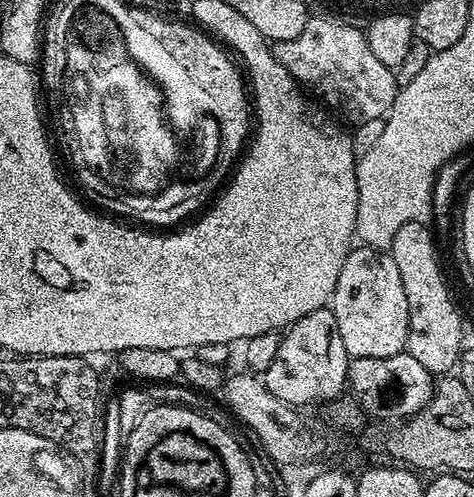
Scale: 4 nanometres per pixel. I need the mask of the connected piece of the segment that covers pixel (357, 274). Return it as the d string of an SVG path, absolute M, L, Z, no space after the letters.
M351 247L340 270L340 278L336 278L332 307L351 358L388 358L405 349L408 298L404 298L404 282L400 282L400 270L396 270L396 262L389 251Z

